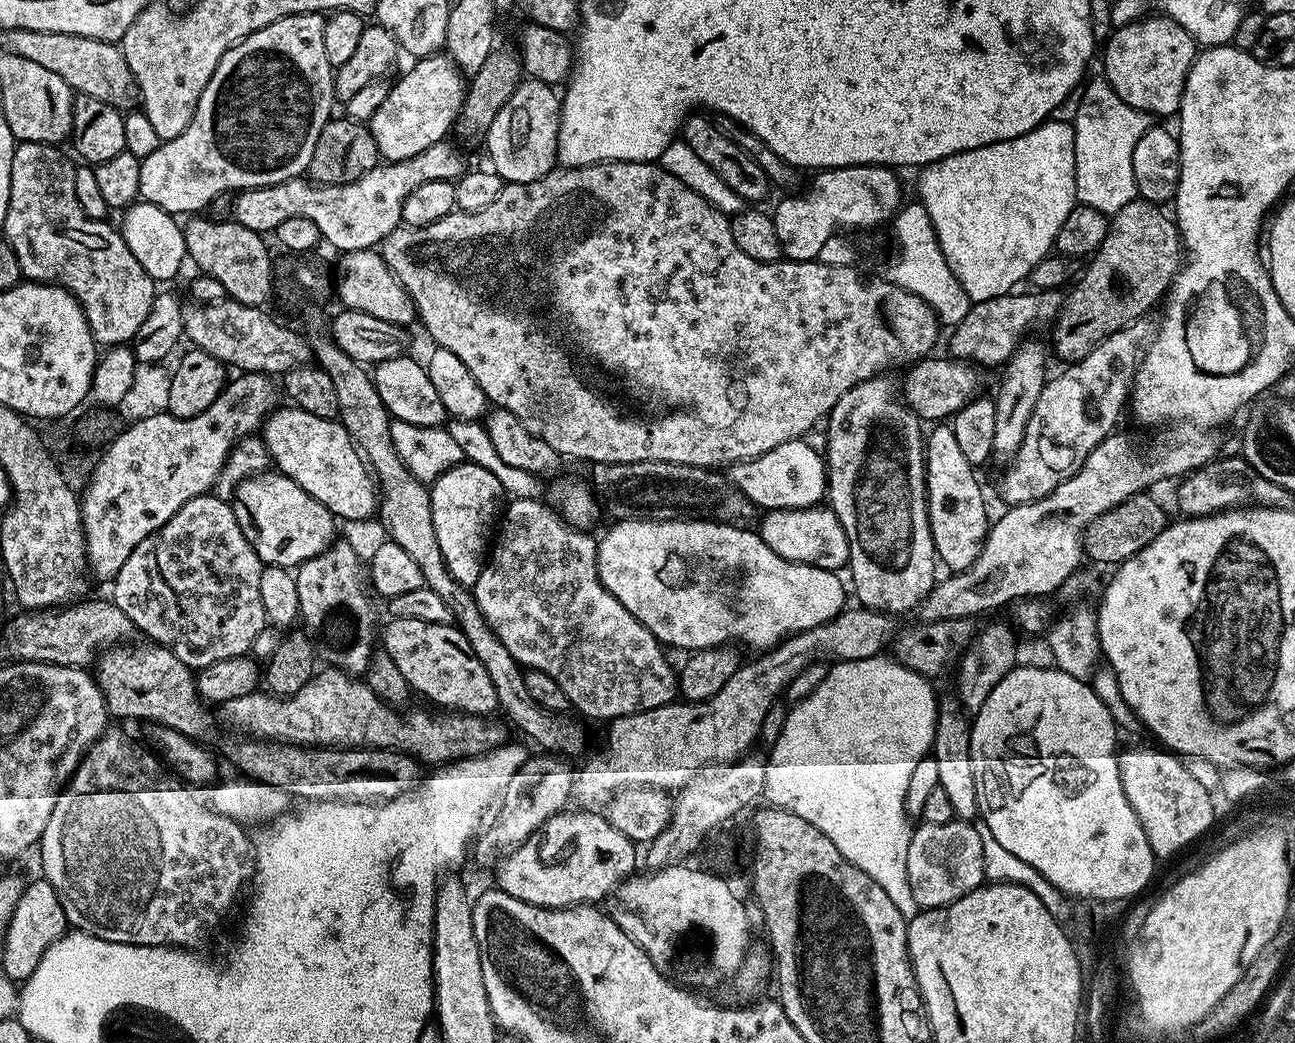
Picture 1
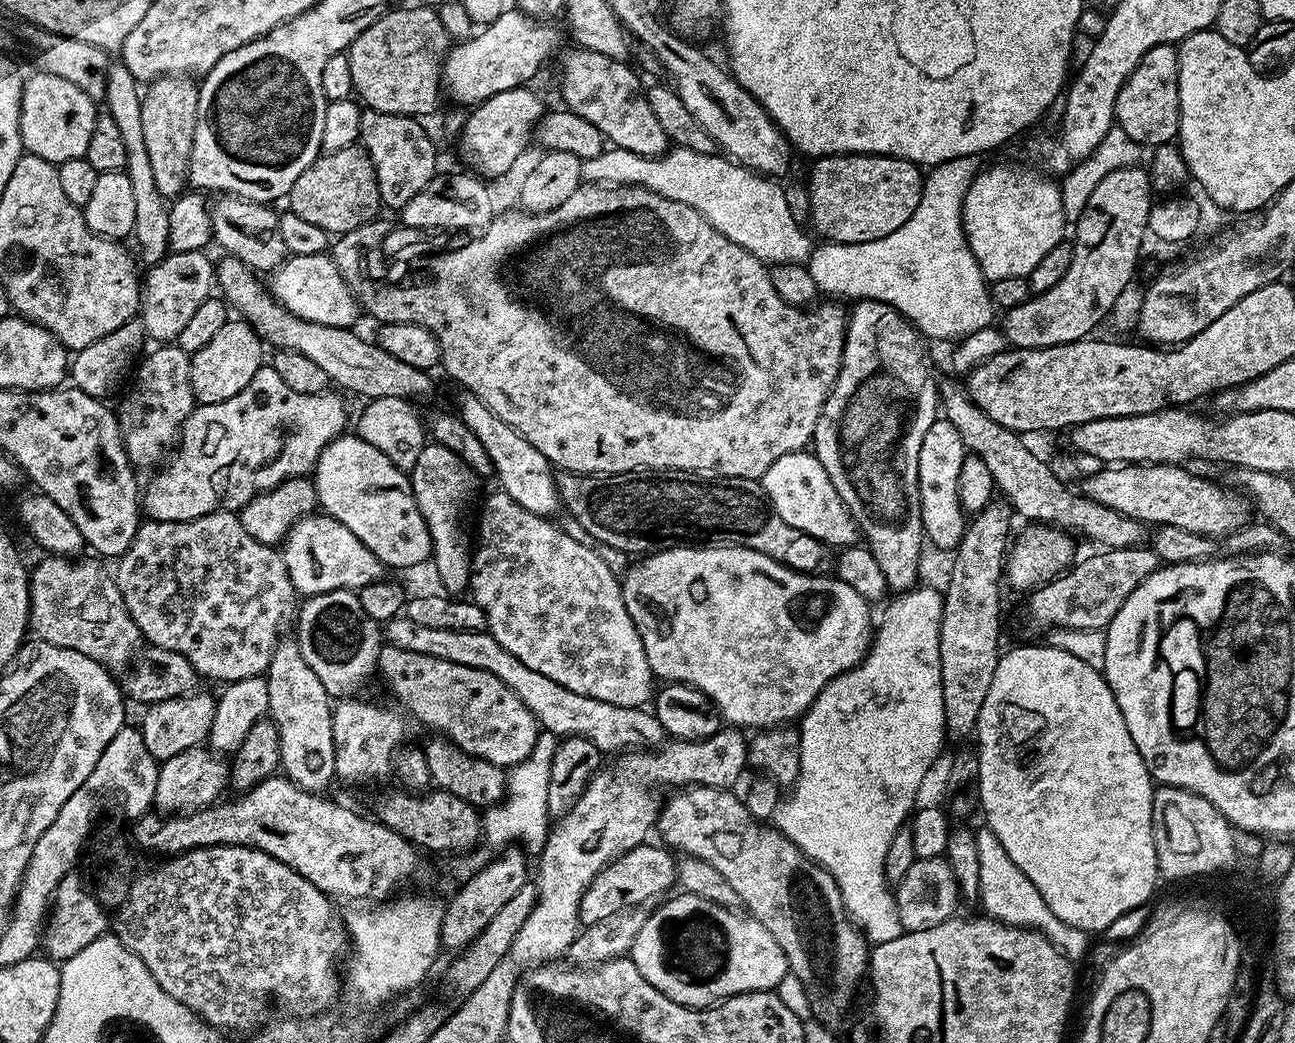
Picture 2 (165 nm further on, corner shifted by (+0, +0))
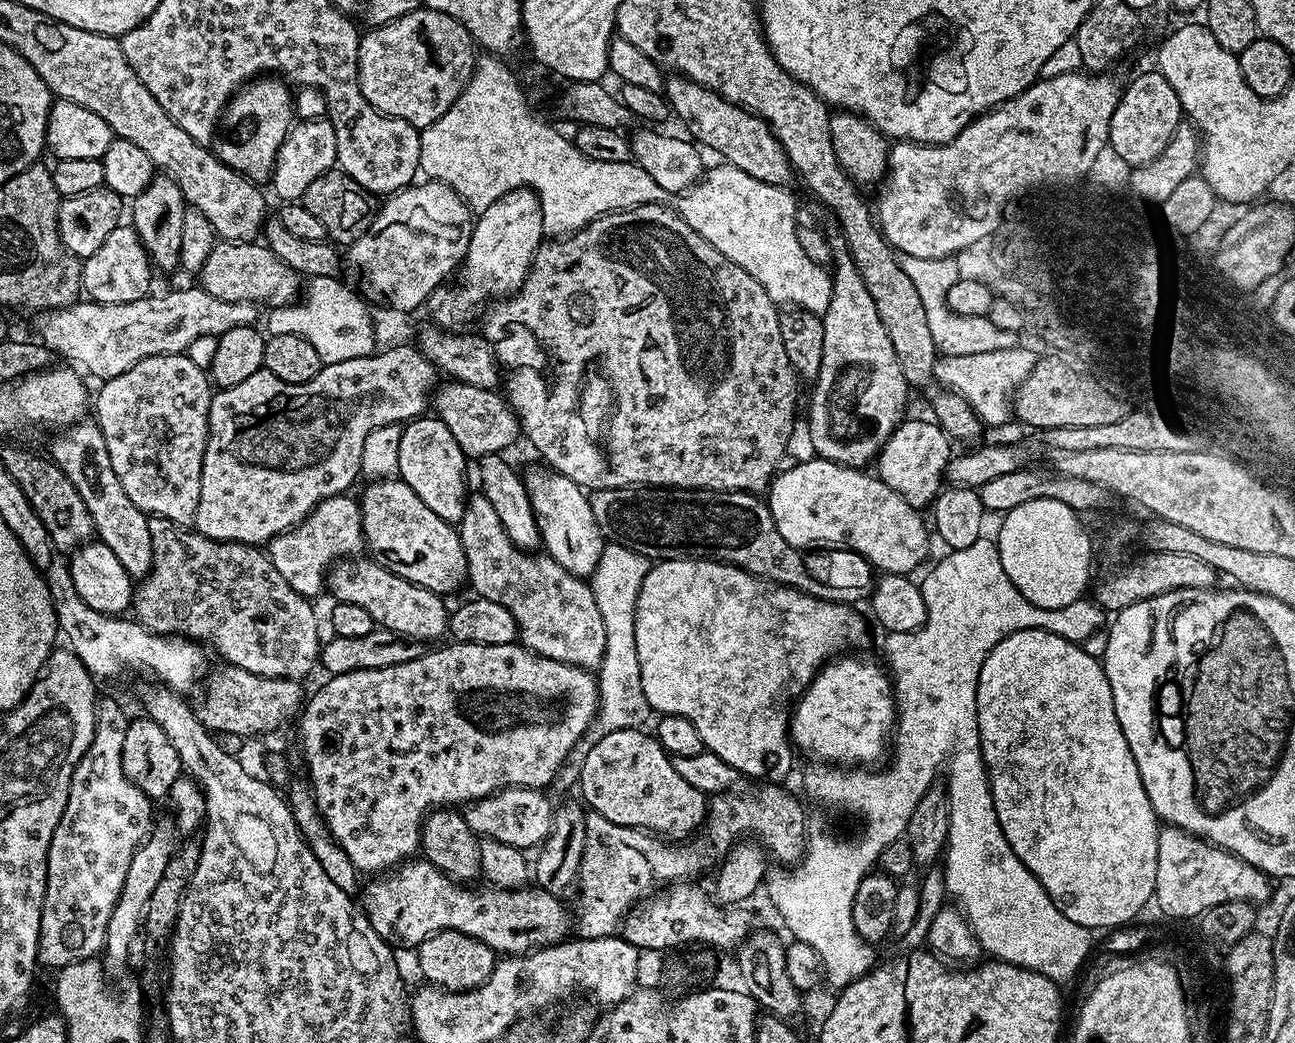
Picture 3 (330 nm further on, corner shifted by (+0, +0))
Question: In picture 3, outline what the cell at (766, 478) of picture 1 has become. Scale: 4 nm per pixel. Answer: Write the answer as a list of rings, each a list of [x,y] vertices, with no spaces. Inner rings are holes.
[[[811,458],[805,464],[796,464],[779,473],[766,492],[768,508],[778,526],[778,534],[795,548],[811,549],[813,546],[843,546],[856,551],[869,561],[873,569],[884,574],[912,574],[928,556],[930,528],[917,509],[911,508],[880,477],[859,468],[847,468],[829,460]]]

